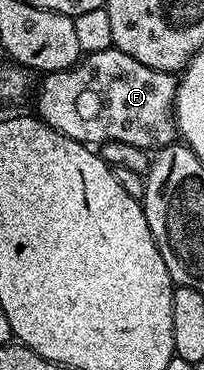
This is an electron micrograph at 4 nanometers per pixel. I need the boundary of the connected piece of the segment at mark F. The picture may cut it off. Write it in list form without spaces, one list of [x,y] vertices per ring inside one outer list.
[[[118,48],[100,50],[83,55],[73,68],[47,72],[38,88],[37,115],[60,134],[87,146],[101,146],[108,142],[128,142],[128,146],[157,150],[175,143],[178,125],[174,118],[174,95],[178,93],[178,80],[169,72],[152,70],[136,58],[128,58]]]

